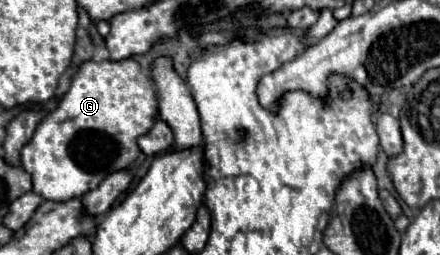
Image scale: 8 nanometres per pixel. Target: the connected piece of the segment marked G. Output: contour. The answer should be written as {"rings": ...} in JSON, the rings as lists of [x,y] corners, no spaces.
{"rings":[[[135,59],[83,61],[69,91],[21,149],[21,165],[33,177],[33,191],[43,199],[69,201],[95,189],[109,173],[135,161],[137,137],[151,129],[155,117],[155,83]]]}

